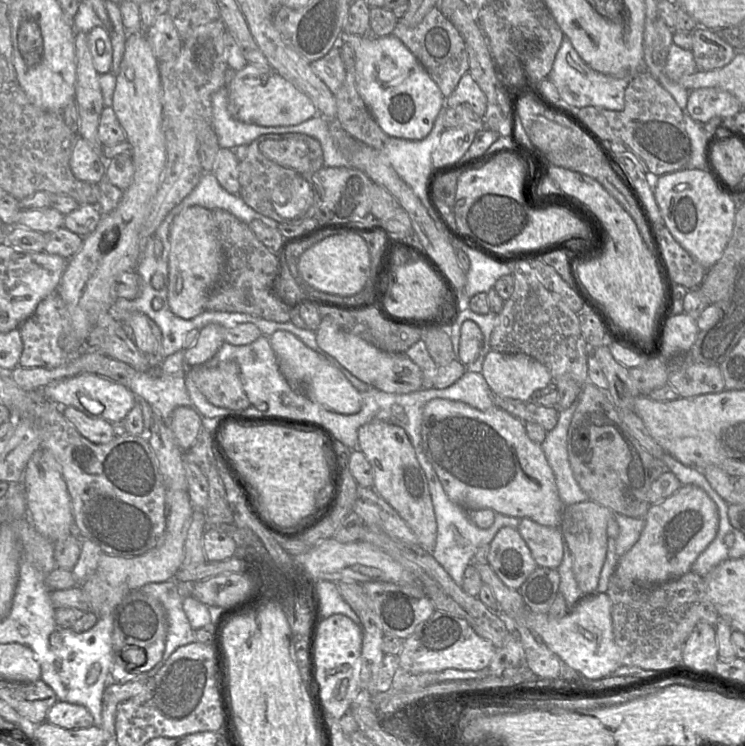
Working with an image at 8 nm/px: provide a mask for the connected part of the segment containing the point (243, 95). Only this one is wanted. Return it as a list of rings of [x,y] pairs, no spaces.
[[[250,63],[237,71],[230,84],[228,108],[235,119],[264,127],[294,126],[319,114],[311,98],[290,81],[272,68]]]

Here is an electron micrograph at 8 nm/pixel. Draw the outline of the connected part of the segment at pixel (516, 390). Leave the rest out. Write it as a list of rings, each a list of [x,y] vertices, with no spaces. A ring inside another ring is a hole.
[[[492,350],[483,360],[481,374],[492,393],[520,401],[531,400],[535,392],[553,382],[549,370],[536,359],[525,354],[502,354]]]

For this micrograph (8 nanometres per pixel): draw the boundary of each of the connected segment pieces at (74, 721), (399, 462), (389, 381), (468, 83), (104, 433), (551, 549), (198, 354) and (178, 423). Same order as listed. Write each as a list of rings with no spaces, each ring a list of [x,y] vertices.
[[[57,701],[48,711],[46,721],[65,729],[87,728],[94,724],[93,716],[83,705]]]
[[[371,422],[358,431],[358,449],[365,455],[374,474],[374,490],[407,522],[418,537],[418,544],[432,554],[437,538],[437,522],[425,473],[406,431],[385,422]]]
[[[322,317],[315,331],[321,351],[362,382],[386,393],[407,394],[422,387],[421,369],[405,354],[383,351],[342,329],[331,317]]]
[[[469,73],[464,74],[449,97],[443,96],[443,109],[468,104],[471,110],[483,117],[487,108],[487,98]]]
[[[74,407],[62,408],[66,419],[89,441],[95,444],[106,444],[116,438],[110,422],[101,418],[90,417]]]
[[[522,518],[516,528],[541,567],[558,568],[563,559],[564,542],[559,527],[541,525]]]
[[[215,323],[206,325],[199,330],[196,344],[185,350],[185,365],[187,368],[202,366],[213,358],[223,343],[224,328]]]
[[[179,406],[169,419],[169,428],[183,451],[188,451],[195,443],[203,427],[203,417],[193,406]]]

